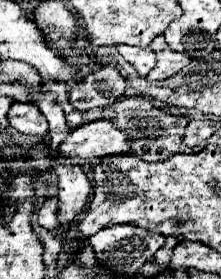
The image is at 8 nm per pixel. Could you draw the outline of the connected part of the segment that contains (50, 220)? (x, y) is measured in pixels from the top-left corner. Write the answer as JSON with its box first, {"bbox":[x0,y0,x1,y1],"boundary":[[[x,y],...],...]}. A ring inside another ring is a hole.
{"bbox":[38,197,60,231],"boundary":[[[48,197],[42,205],[42,209],[38,211],[38,223],[50,231],[56,231],[60,227],[58,221],[58,199],[56,197]]]}

